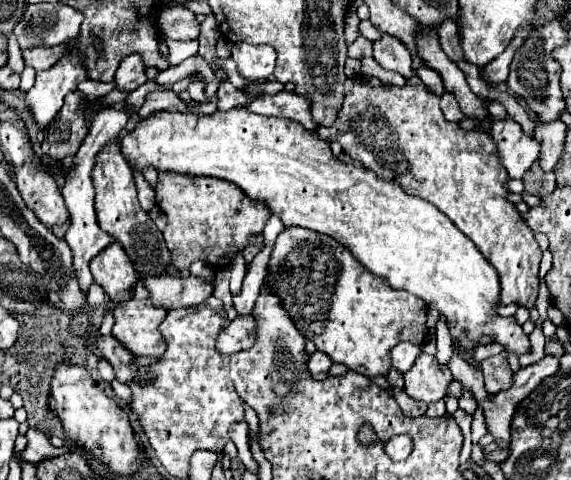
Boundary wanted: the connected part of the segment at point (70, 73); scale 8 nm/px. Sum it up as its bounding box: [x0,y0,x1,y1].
[26,43,86,127]

